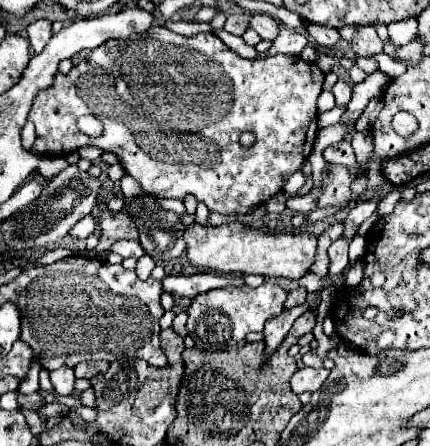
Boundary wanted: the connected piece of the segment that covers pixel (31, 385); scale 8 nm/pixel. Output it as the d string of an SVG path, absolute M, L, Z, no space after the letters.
M33 360L33 362L31 362L31 370L27 372L27 378L21 380L17 392L21 392L21 394L33 394L33 392L37 392L37 390L39 390L37 376L39 376L39 370L41 370L41 368L43 368L43 366L41 366L37 360Z

